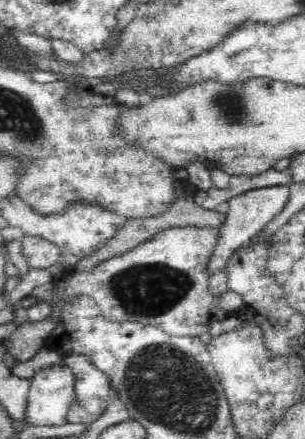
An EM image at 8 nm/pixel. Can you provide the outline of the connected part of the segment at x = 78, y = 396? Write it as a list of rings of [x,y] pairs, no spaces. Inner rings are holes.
[[[65,354],[62,362],[72,370],[75,377],[74,403],[65,419],[68,423],[92,423],[105,412],[112,385],[107,375],[92,365],[88,356]]]

